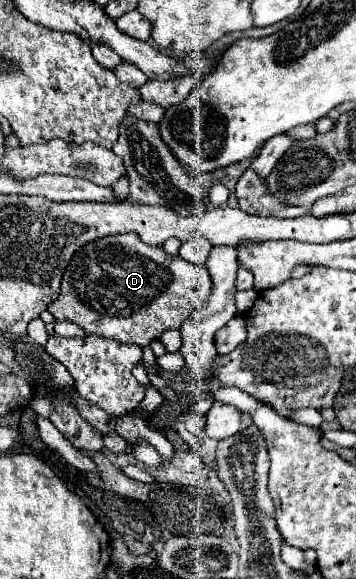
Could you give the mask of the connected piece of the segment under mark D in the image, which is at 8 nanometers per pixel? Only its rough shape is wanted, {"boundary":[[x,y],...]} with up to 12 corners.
{"boundary":[[138,234],[74,254],[48,312],[148,346],[210,272]]}

